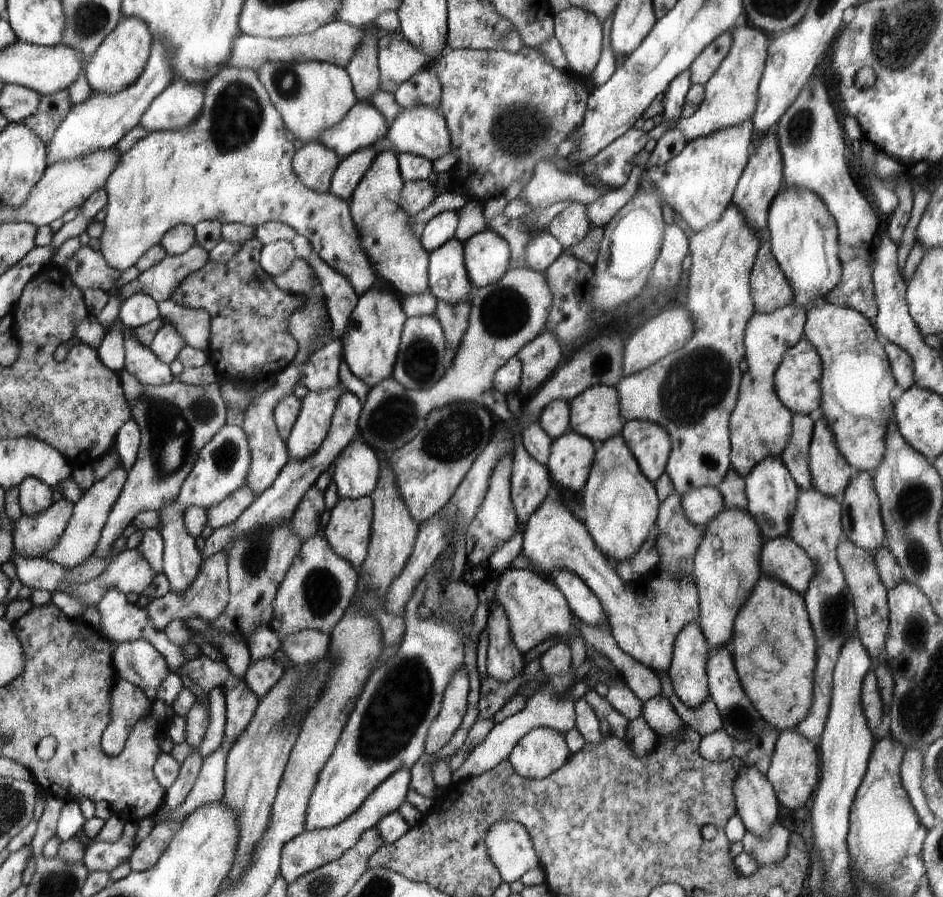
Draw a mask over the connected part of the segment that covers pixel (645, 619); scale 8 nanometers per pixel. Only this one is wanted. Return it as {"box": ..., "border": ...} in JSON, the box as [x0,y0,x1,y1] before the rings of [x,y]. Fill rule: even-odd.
{"box":[521,495,699,674],"border":[[[554,495],[544,498],[542,504],[530,515],[523,529],[523,547],[521,551],[536,567],[532,570],[538,574],[550,573],[554,576],[558,569],[571,570],[583,579],[597,595],[601,605],[608,614],[608,624],[617,645],[634,660],[651,668],[656,674],[668,673],[672,668],[674,643],[677,634],[688,624],[697,623],[699,617],[699,594],[694,580],[687,575],[678,579],[664,567],[641,575],[637,582],[625,582],[601,550],[595,545],[587,526],[573,513],[571,508]]]}

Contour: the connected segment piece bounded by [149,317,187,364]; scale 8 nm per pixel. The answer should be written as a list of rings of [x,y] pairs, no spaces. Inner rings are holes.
[[[161,317],[161,325],[153,336],[149,349],[163,362],[170,364],[184,346],[185,338],[177,331],[175,324],[166,317]]]

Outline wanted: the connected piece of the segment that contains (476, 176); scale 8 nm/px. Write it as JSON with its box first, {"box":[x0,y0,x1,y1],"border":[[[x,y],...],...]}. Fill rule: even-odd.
{"box":[432,47,594,200],"border":[[[522,47],[517,53],[498,50],[478,50],[478,49],[452,49],[449,48],[442,53],[436,60],[432,69],[436,72],[441,84],[441,106],[440,112],[445,115],[445,121],[448,123],[449,133],[452,135],[452,153],[458,158],[458,164],[454,168],[456,179],[461,175],[467,175],[470,179],[471,200],[488,200],[503,195],[505,189],[515,180],[521,179],[525,183],[532,176],[532,171],[537,162],[544,159],[553,159],[555,152],[564,140],[573,136],[584,124],[588,98],[592,96],[594,89],[589,88],[589,83],[584,82],[583,77],[577,76],[572,72],[559,71],[545,58],[545,54],[538,49]]]}

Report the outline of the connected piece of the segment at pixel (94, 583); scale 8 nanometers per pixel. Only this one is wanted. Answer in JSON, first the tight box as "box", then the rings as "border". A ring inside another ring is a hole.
{"box":[65,549,157,606],"border":[[[138,549],[127,550],[116,556],[104,572],[101,572],[89,583],[65,587],[87,606],[96,605],[110,589],[118,589],[126,596],[128,593],[142,595],[149,590],[157,572],[150,566]]]}

